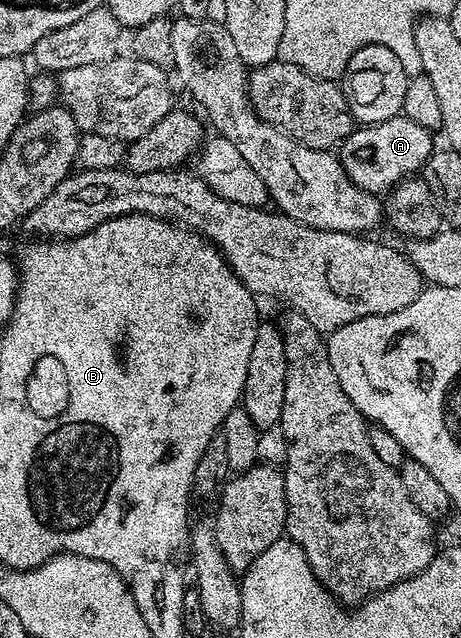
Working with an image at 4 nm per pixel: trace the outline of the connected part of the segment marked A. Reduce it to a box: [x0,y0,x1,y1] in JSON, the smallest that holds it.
[339,113,435,196]

